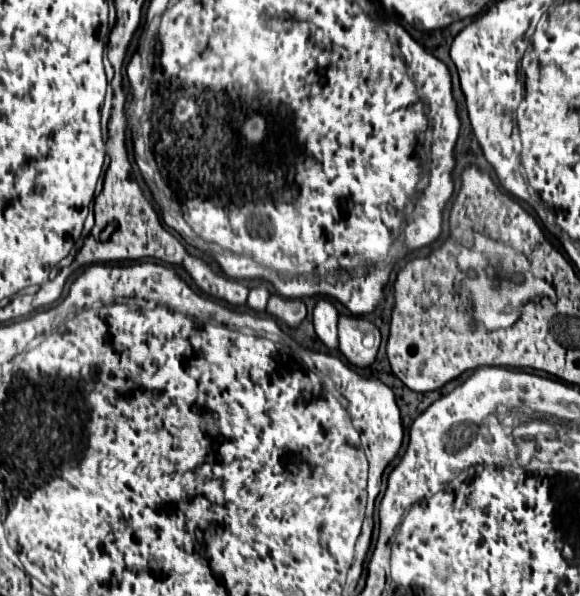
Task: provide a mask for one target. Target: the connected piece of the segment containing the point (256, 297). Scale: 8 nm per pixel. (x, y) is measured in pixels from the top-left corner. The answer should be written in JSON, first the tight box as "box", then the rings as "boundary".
{"box":[248,286,270,312],"boundary":[[[254,286],[250,290],[250,296],[248,296],[248,306],[254,312],[264,312],[266,304],[268,304],[268,298],[270,298],[270,292],[268,292],[266,286]]]}

